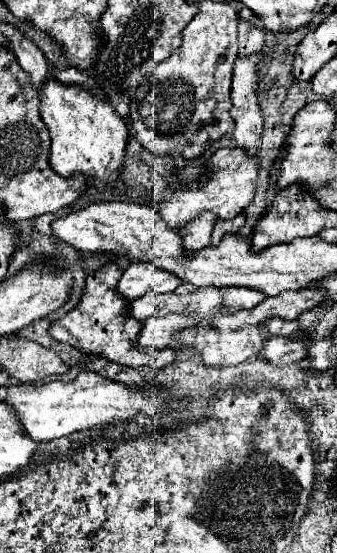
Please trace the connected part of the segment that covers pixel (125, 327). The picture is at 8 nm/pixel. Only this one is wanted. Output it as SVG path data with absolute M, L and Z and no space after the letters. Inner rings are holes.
M107 264L99 268L97 272L89 274L85 280L85 288L81 294L79 304L67 312L63 318L51 324L49 336L55 338L57 342L67 342L77 350L83 350L87 354L103 356L111 362L129 366L129 368L141 368L141 366L151 366L151 368L163 368L175 360L175 352L165 348L165 350L139 350L137 344L137 334L141 330L141 324L127 314L127 302L119 298L115 286L119 282L119 268L115 264Z

